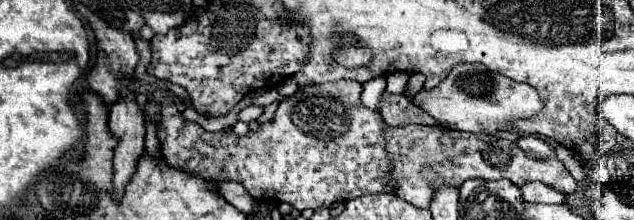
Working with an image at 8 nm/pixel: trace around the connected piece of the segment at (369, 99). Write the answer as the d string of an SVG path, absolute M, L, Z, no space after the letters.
M377 77L363 84L361 102L364 106L379 110L381 94L386 89L385 77Z

